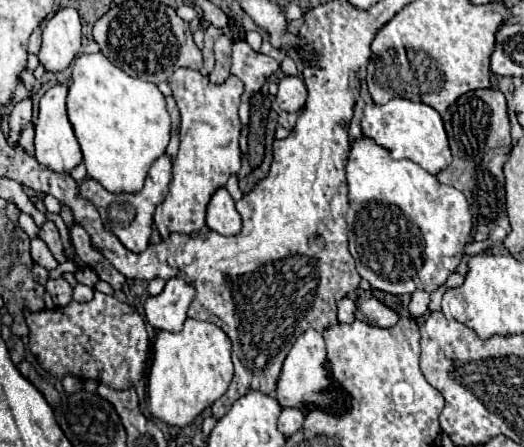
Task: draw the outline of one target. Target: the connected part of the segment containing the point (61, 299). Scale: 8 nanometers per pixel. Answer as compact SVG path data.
M63 277L49 279L45 287L47 287L49 295L53 297L53 303L55 305L61 305L63 307L63 305L67 305L71 301L71 285Z

